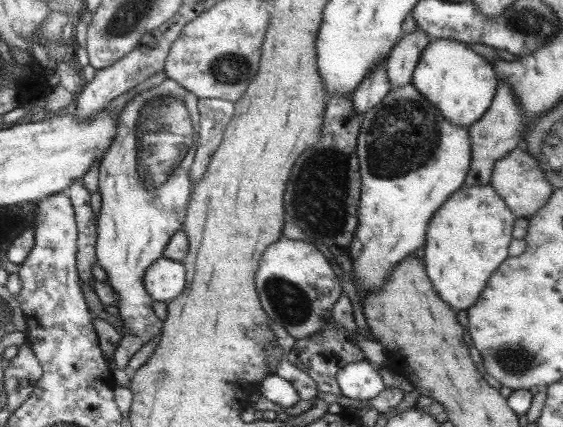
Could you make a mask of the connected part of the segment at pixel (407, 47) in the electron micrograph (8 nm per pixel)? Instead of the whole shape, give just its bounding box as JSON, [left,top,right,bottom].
[383,29,429,89]

